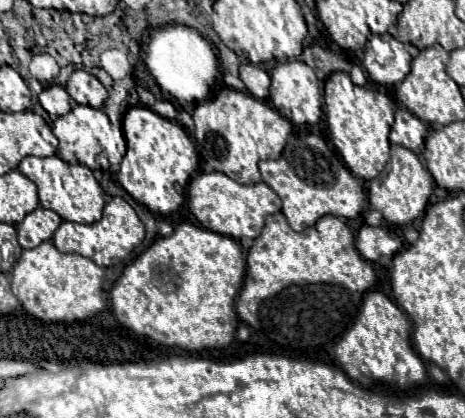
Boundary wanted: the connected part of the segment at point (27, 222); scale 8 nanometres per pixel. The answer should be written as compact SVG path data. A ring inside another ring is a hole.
M44 207L34 209L32 213L28 213L24 217L22 225L16 227L20 247L22 249L34 249L44 241L50 241L60 223L62 223L62 219L54 211L44 209Z

